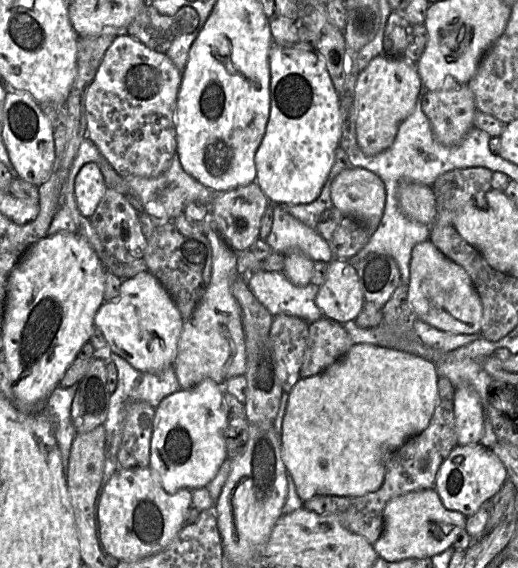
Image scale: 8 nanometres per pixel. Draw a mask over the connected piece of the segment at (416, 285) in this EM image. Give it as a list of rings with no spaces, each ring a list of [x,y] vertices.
[[[430,239],[416,244],[411,253],[409,304],[416,317],[429,325],[455,334],[476,334],[482,328],[481,298],[465,269],[445,256]]]

